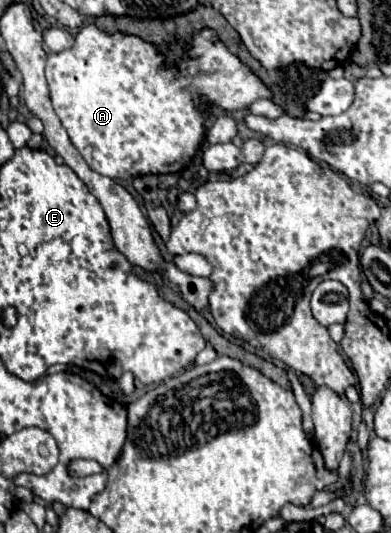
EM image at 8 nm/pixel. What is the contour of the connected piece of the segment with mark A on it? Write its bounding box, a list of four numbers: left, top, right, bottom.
[47,25,273,179]

